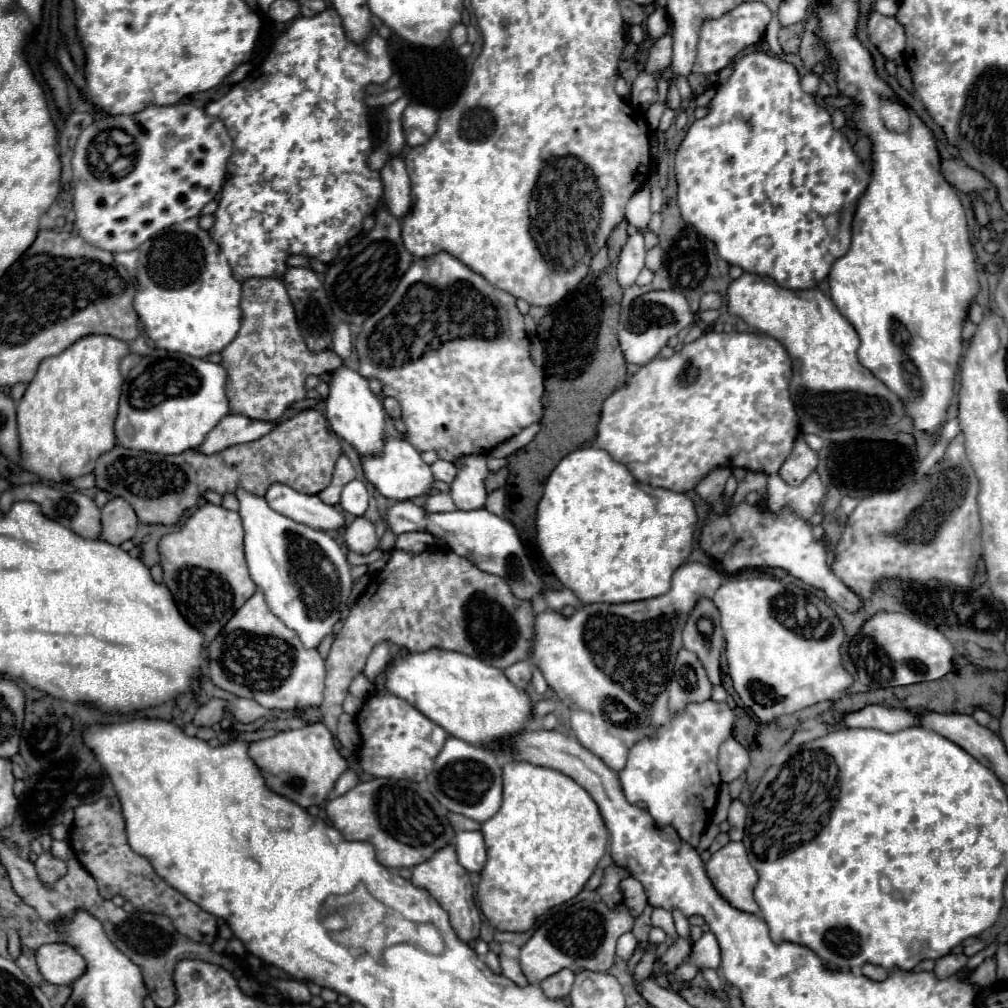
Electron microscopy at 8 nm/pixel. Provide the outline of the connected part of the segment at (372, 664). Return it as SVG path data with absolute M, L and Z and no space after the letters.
M387 643L375 645L373 651L371 651L371 655L369 655L369 659L367 659L367 665L365 665L363 675L365 675L369 681L373 681L373 679L387 667L389 659L391 659L391 647L389 647Z

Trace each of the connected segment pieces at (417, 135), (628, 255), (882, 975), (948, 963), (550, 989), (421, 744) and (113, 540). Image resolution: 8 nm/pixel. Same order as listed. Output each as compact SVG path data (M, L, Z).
M419 103L407 105L401 117L405 143L409 147L415 147L415 145L423 145L425 141L429 141L429 137L437 129L437 119L439 119L437 111L427 105L419 105Z
M637 231L635 235L629 237L627 245L623 247L619 255L619 265L617 265L617 281L621 287L631 287L641 273L645 265L645 247L643 247L643 235Z
M866 964L862 967L862 974L874 981L883 981L888 976L888 971L877 965Z
M949 953L949 955L945 955L945 957L941 957L941 959L935 961L935 969L933 969L933 973L935 973L937 979L945 979L945 977L955 975L965 963L967 963L967 957L965 957L965 955Z
M561 969L561 973L555 973L553 977L547 977L545 981L541 981L541 989L547 997L553 997L553 999L561 999L561 997L567 997L571 987L573 987L573 971L571 969Z
M383 673L373 681L377 693L367 699L361 713L357 715L359 733L363 739L359 765L363 771L373 777L393 777L405 781L425 781L425 777L433 769L433 761L437 753L441 753L441 745L445 745L447 733L443 727L427 719L421 711L417 711L407 701L387 695L383 691Z
M115 497L101 509L101 541L109 541L111 545L121 545L123 541L131 539L137 531L137 515L133 507L121 499Z

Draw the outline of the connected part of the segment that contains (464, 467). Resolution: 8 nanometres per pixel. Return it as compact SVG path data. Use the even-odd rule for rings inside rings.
M465 455L455 461L457 477L451 483L451 495L457 509L483 509L487 491L485 477L489 475L485 455Z

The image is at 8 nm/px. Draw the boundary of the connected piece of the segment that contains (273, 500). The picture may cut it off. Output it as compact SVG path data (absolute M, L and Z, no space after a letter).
M273 483L265 493L265 501L273 511L319 531L345 527L345 519L335 507L325 505L317 495L299 493L283 483Z

